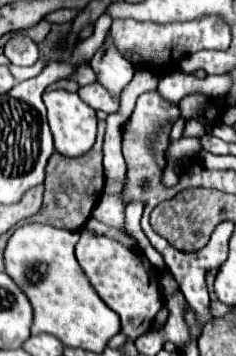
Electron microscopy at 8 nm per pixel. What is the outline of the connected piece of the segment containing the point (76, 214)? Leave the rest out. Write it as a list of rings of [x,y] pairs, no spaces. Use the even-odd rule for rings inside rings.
[[[104,121],[100,123],[100,133],[98,139],[94,143],[94,147],[82,155],[82,157],[64,157],[60,153],[54,153],[48,159],[46,165],[46,191],[44,191],[44,203],[42,209],[26,219],[28,223],[44,223],[44,225],[52,225],[52,227],[60,227],[60,229],[68,229],[68,231],[78,231],[82,229],[82,225],[88,221],[96,201],[100,199],[102,191],[104,191],[104,169],[102,169],[102,141],[104,141]]]

